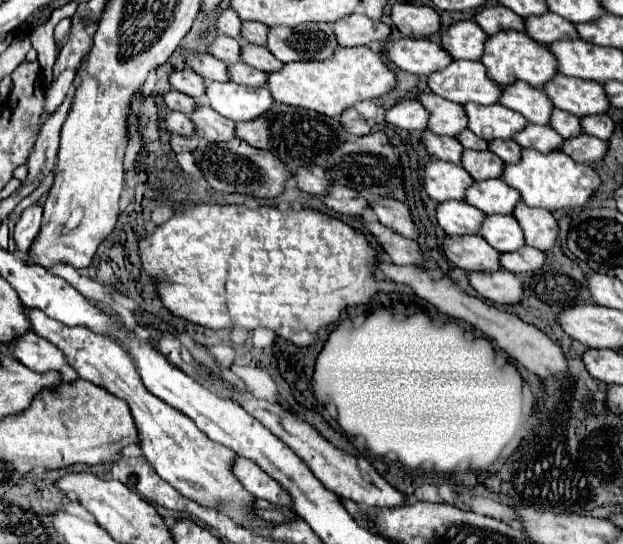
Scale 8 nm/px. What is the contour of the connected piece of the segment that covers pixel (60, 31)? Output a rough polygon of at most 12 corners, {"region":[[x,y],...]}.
{"region":[[63,18],[61,24],[55,28],[53,38],[57,50],[65,42],[69,34],[71,20]]}

